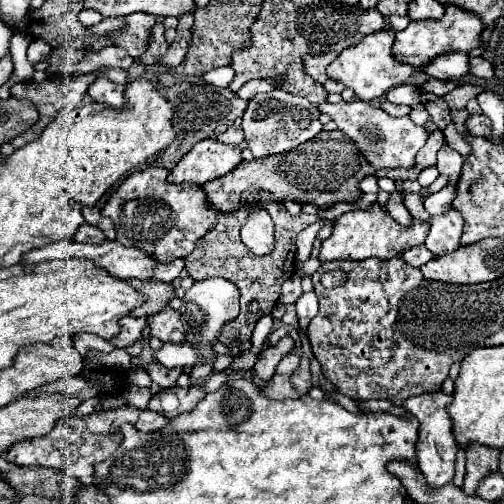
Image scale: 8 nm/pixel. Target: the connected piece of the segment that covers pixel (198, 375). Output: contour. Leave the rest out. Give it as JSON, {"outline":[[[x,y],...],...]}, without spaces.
{"outline":[[[208,361],[206,365],[196,365],[196,367],[192,367],[190,379],[192,379],[192,383],[200,383],[200,381],[204,381],[210,373],[212,373],[212,361]]]}

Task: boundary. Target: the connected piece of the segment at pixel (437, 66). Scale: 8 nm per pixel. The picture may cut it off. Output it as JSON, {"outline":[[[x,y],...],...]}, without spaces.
{"outline":[[[448,53],[444,57],[438,57],[428,65],[428,69],[422,69],[426,75],[442,81],[452,81],[452,79],[464,79],[470,77],[470,63],[468,63],[466,53]]]}

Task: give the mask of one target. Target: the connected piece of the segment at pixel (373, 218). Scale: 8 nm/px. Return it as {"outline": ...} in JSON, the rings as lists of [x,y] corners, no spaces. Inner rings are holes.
{"outline":[[[378,203],[372,205],[370,211],[348,211],[344,213],[338,221],[336,221],[336,227],[332,231],[332,235],[322,241],[322,247],[320,247],[320,255],[318,259],[324,263],[324,261],[362,261],[362,259],[368,259],[368,257],[378,257],[378,259],[392,259],[396,255],[402,255],[404,251],[424,243],[424,237],[430,229],[430,223],[426,221],[418,221],[414,219],[412,227],[400,227],[390,215],[388,211],[380,209]]]}

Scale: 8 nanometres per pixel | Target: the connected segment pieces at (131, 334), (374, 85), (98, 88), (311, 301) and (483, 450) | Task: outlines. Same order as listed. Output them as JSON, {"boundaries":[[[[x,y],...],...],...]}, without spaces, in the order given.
{"boundaries":[[[[126,315],[126,317],[122,317],[122,319],[118,321],[118,325],[120,325],[120,333],[112,339],[112,343],[114,343],[116,347],[128,347],[128,345],[132,345],[134,341],[140,339],[142,329],[148,325],[148,317],[146,317],[146,315],[144,315],[144,317]]],[[[384,29],[378,33],[372,33],[368,37],[364,37],[356,47],[348,47],[344,49],[336,61],[332,61],[328,65],[328,77],[334,81],[344,83],[344,87],[352,89],[356,93],[356,99],[362,101],[370,101],[370,99],[378,99],[380,95],[388,93],[392,87],[402,85],[412,73],[414,69],[410,65],[400,65],[394,57],[392,57],[392,41],[394,41],[394,31],[392,29]]],[[[98,77],[90,87],[88,87],[88,93],[90,93],[90,97],[94,99],[94,101],[98,101],[98,103],[106,103],[106,105],[110,105],[110,107],[114,107],[114,109],[122,109],[122,91],[124,91],[124,87],[122,85],[116,85],[116,83],[112,83],[110,79],[106,79],[106,77]]],[[[314,291],[300,295],[300,299],[296,301],[296,311],[298,311],[300,327],[306,329],[308,323],[318,315],[318,297],[314,295]]],[[[472,443],[466,449],[466,479],[462,485],[464,493],[474,495],[484,477],[488,477],[490,473],[498,473],[498,457],[498,449],[478,443]]]]}

